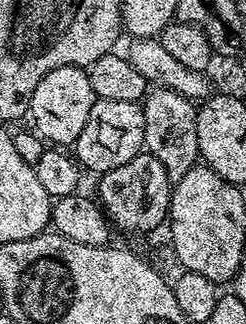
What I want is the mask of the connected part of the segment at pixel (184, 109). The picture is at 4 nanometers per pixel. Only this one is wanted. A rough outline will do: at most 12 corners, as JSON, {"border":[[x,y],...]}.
{"border":[[156,87],[142,106],[144,147],[169,180],[200,159],[197,104]]}

